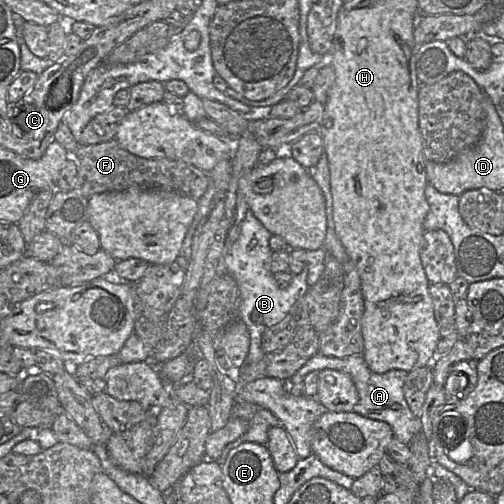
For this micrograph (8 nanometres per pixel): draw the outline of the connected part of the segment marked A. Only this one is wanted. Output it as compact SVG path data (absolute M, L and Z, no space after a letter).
M320 353L313 355L291 378L291 383L303 382L310 372L332 369L348 374L353 380L359 395L359 401L353 412L373 420L387 423L393 431L394 438L409 446L411 441L421 432L420 418L415 416L404 398L404 383L408 372L390 370L383 374L372 372L361 354L350 355L345 358L328 357Z

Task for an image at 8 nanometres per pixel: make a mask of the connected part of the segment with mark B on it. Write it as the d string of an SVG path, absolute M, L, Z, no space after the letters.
M249 210L245 213L239 230L237 240L225 250L224 263L227 272L238 285L240 296L238 318L246 325L249 333L249 349L245 364L254 364L259 362L265 354L261 347L264 331L290 313L294 303L307 292L308 271L305 266L300 273L292 276L286 288L279 289L274 282L273 273L270 271L272 251L269 248L268 240L271 234Z

